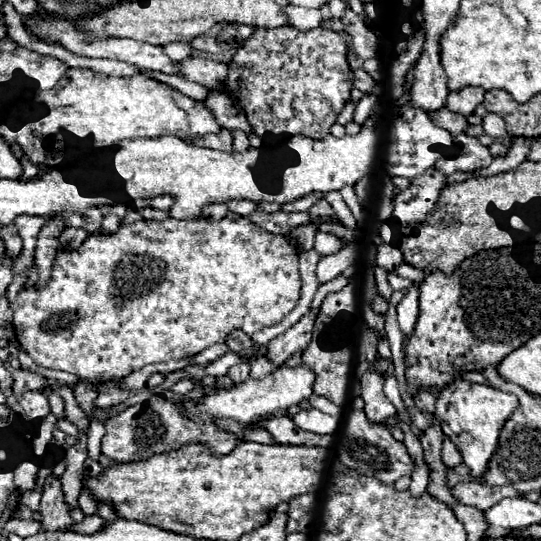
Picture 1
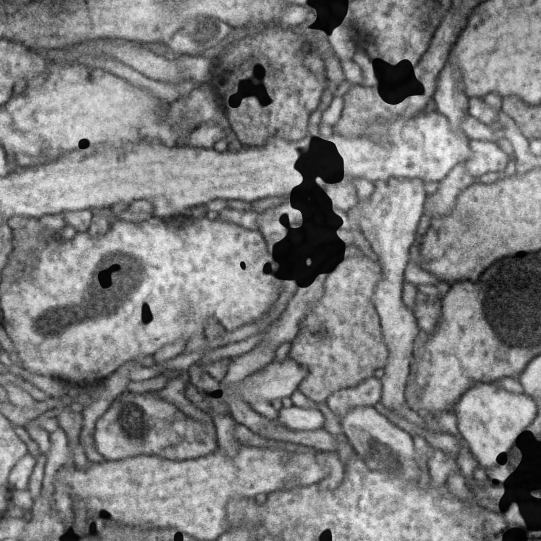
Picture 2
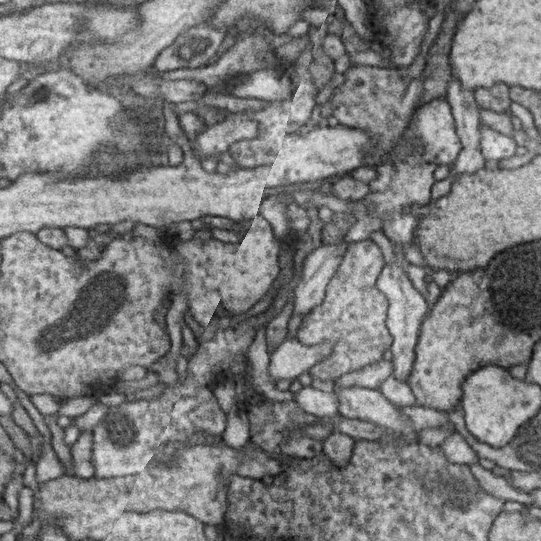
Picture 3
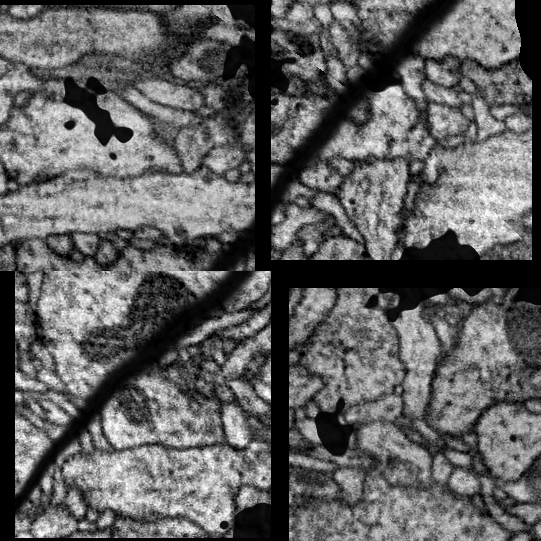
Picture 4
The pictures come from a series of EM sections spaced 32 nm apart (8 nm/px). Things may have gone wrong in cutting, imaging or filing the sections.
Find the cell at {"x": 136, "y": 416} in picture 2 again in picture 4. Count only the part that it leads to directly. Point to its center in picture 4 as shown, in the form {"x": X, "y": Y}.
{"x": 151, "y": 409}

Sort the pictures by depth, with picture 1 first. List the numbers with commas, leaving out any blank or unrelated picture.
1, 2, 4, 3

